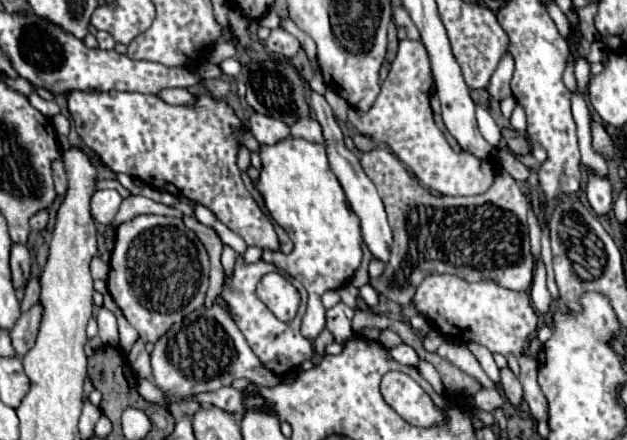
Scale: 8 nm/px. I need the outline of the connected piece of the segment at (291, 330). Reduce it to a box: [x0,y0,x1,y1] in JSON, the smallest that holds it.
[221,256,313,378]

